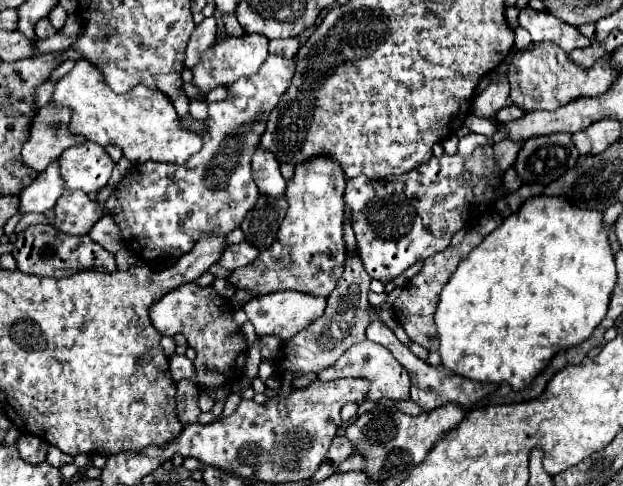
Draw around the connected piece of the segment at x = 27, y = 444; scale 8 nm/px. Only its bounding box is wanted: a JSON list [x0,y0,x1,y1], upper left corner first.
[16,434,46,464]

